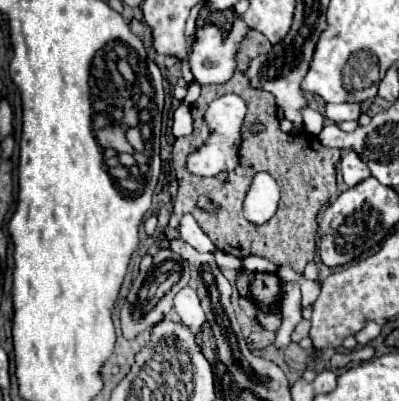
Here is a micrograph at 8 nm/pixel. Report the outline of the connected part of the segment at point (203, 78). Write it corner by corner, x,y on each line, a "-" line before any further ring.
237,19
233,29
223,35
215,25
201,27
195,31
195,43
191,51
191,67
199,85
225,83
235,71
235,51
239,41
247,35
249,27

